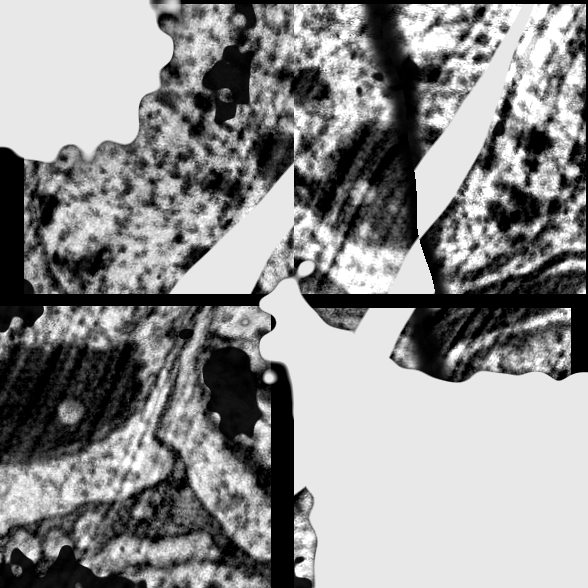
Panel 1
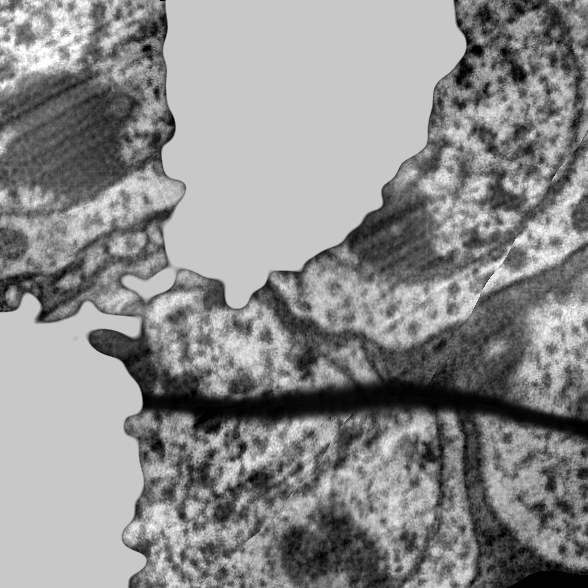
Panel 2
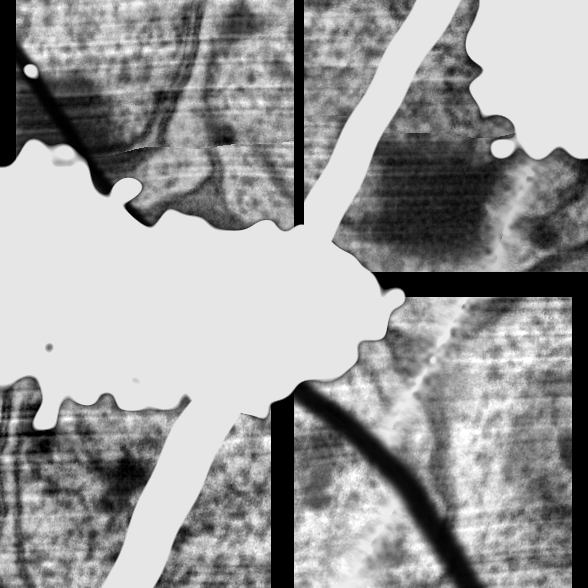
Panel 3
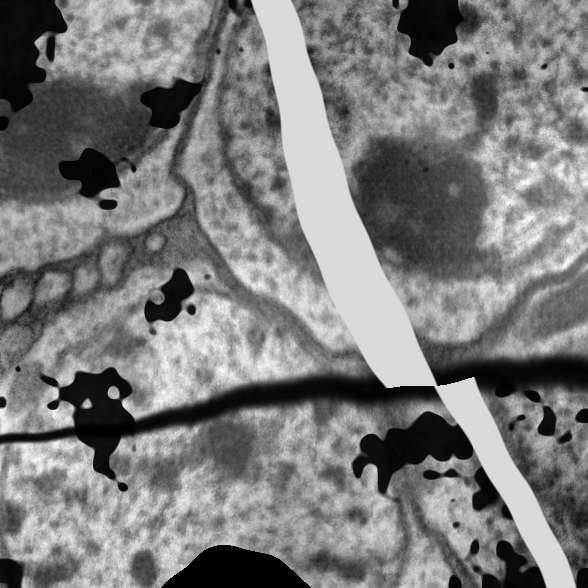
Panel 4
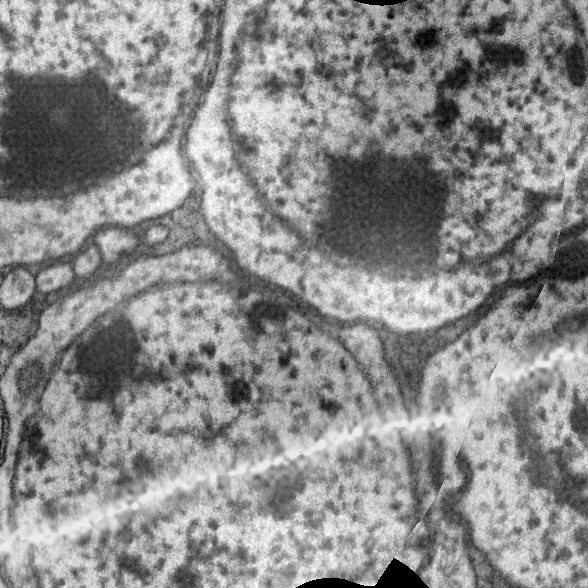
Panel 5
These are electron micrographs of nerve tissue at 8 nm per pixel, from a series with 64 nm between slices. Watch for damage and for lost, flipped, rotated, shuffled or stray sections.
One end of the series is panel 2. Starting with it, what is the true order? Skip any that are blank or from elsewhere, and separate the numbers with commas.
2, 3, 5, 4, 1

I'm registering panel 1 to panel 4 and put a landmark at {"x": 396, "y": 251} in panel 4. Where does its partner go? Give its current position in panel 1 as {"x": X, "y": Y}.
{"x": 372, "y": 228}

